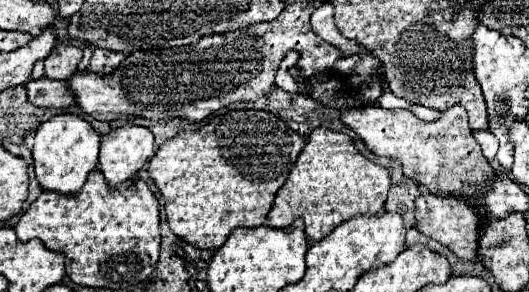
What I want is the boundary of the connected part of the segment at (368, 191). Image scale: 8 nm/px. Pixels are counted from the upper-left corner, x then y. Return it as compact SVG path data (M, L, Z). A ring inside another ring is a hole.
M317 127L309 135L309 141L291 169L289 179L279 189L275 205L269 211L267 225L273 229L283 229L291 225L291 219L301 217L305 221L307 239L321 241L337 225L355 215L377 215L385 205L389 185L389 171L359 155L353 141L345 133Z

